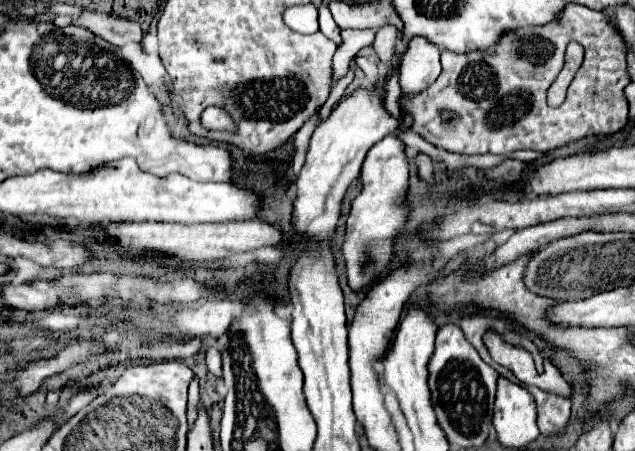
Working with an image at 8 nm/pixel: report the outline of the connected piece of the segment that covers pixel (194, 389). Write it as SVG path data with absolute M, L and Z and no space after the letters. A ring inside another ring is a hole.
M195 378L193 384L189 386L189 404L187 404L187 422L189 422L189 428L197 420L197 406L199 406L199 384L197 384L197 378Z

